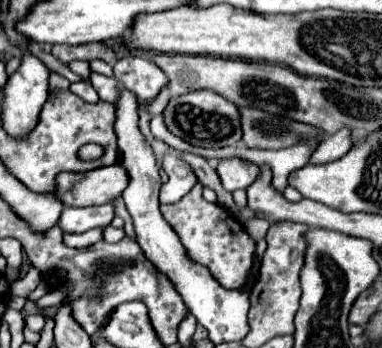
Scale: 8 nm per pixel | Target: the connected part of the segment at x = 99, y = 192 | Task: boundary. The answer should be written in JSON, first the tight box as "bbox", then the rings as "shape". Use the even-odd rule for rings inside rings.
{"bbox":[54,165,128,207],"shape":[[[120,165],[98,167],[86,173],[58,173],[54,195],[66,207],[104,205],[118,197],[128,183],[128,175]]]}

